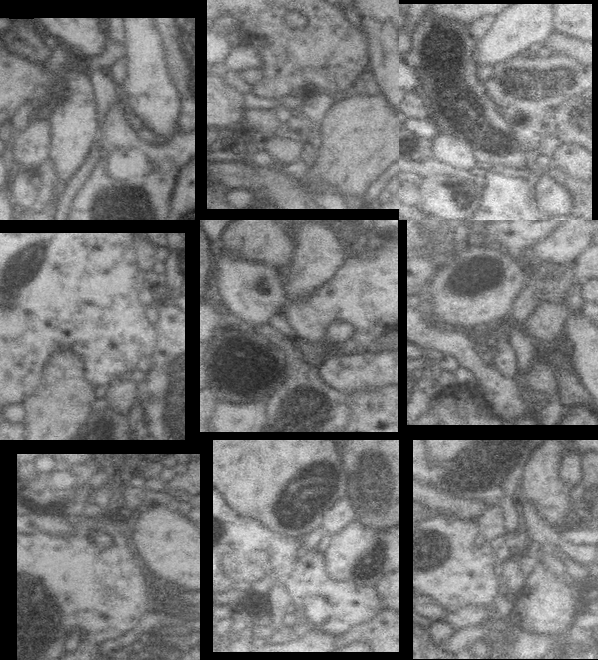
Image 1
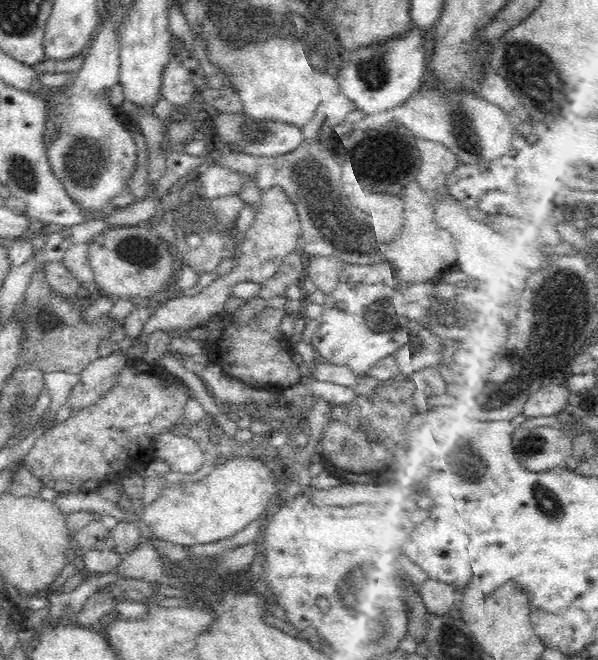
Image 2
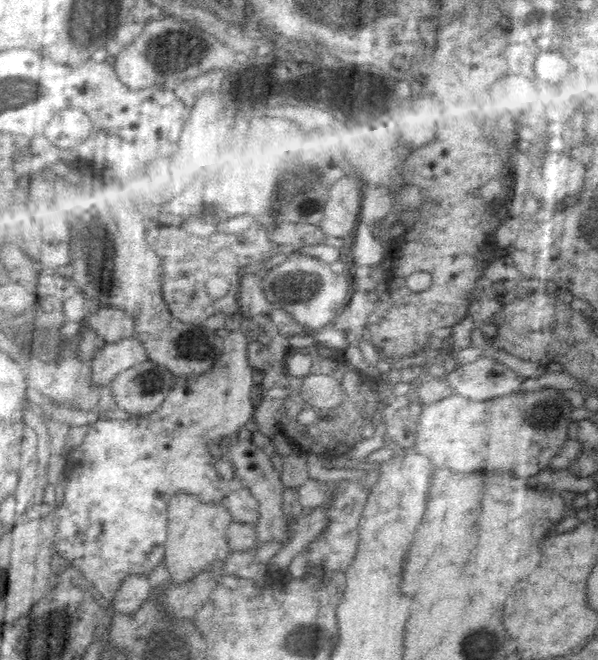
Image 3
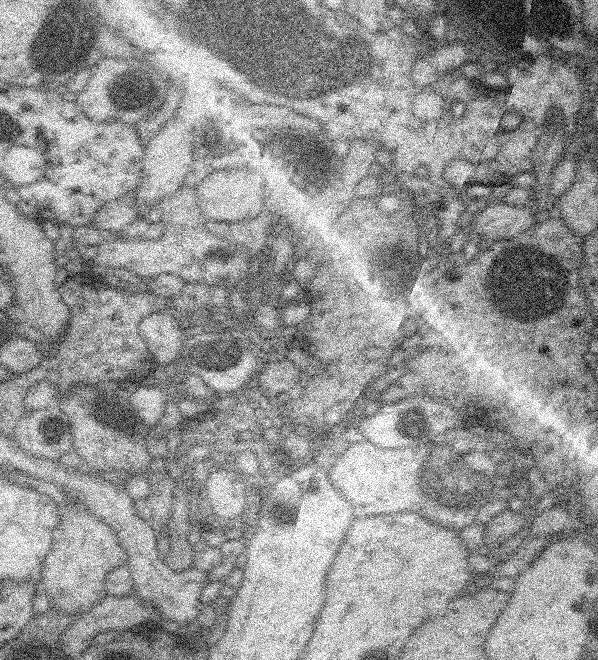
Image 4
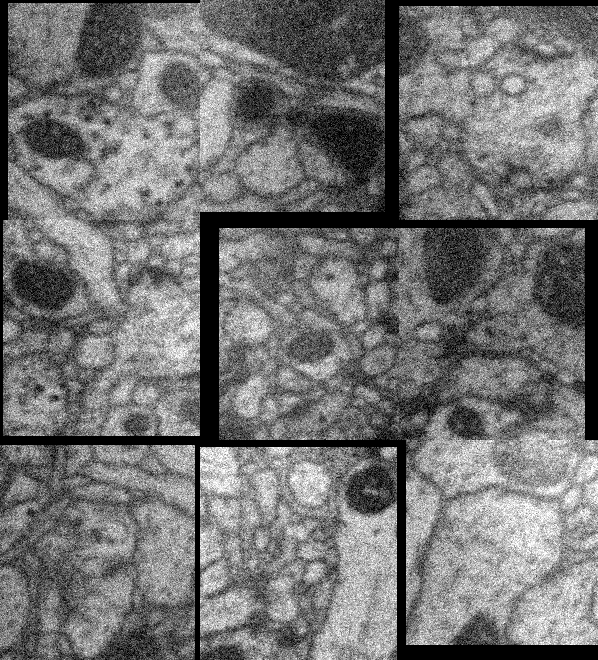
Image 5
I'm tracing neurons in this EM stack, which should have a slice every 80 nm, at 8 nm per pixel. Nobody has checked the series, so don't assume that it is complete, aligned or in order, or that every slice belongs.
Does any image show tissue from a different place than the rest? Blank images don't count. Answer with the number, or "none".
none

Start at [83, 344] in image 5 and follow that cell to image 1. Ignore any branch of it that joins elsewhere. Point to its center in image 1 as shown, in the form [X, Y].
[447, 148]

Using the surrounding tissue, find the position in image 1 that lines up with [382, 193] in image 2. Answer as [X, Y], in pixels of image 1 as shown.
[240, 395]

